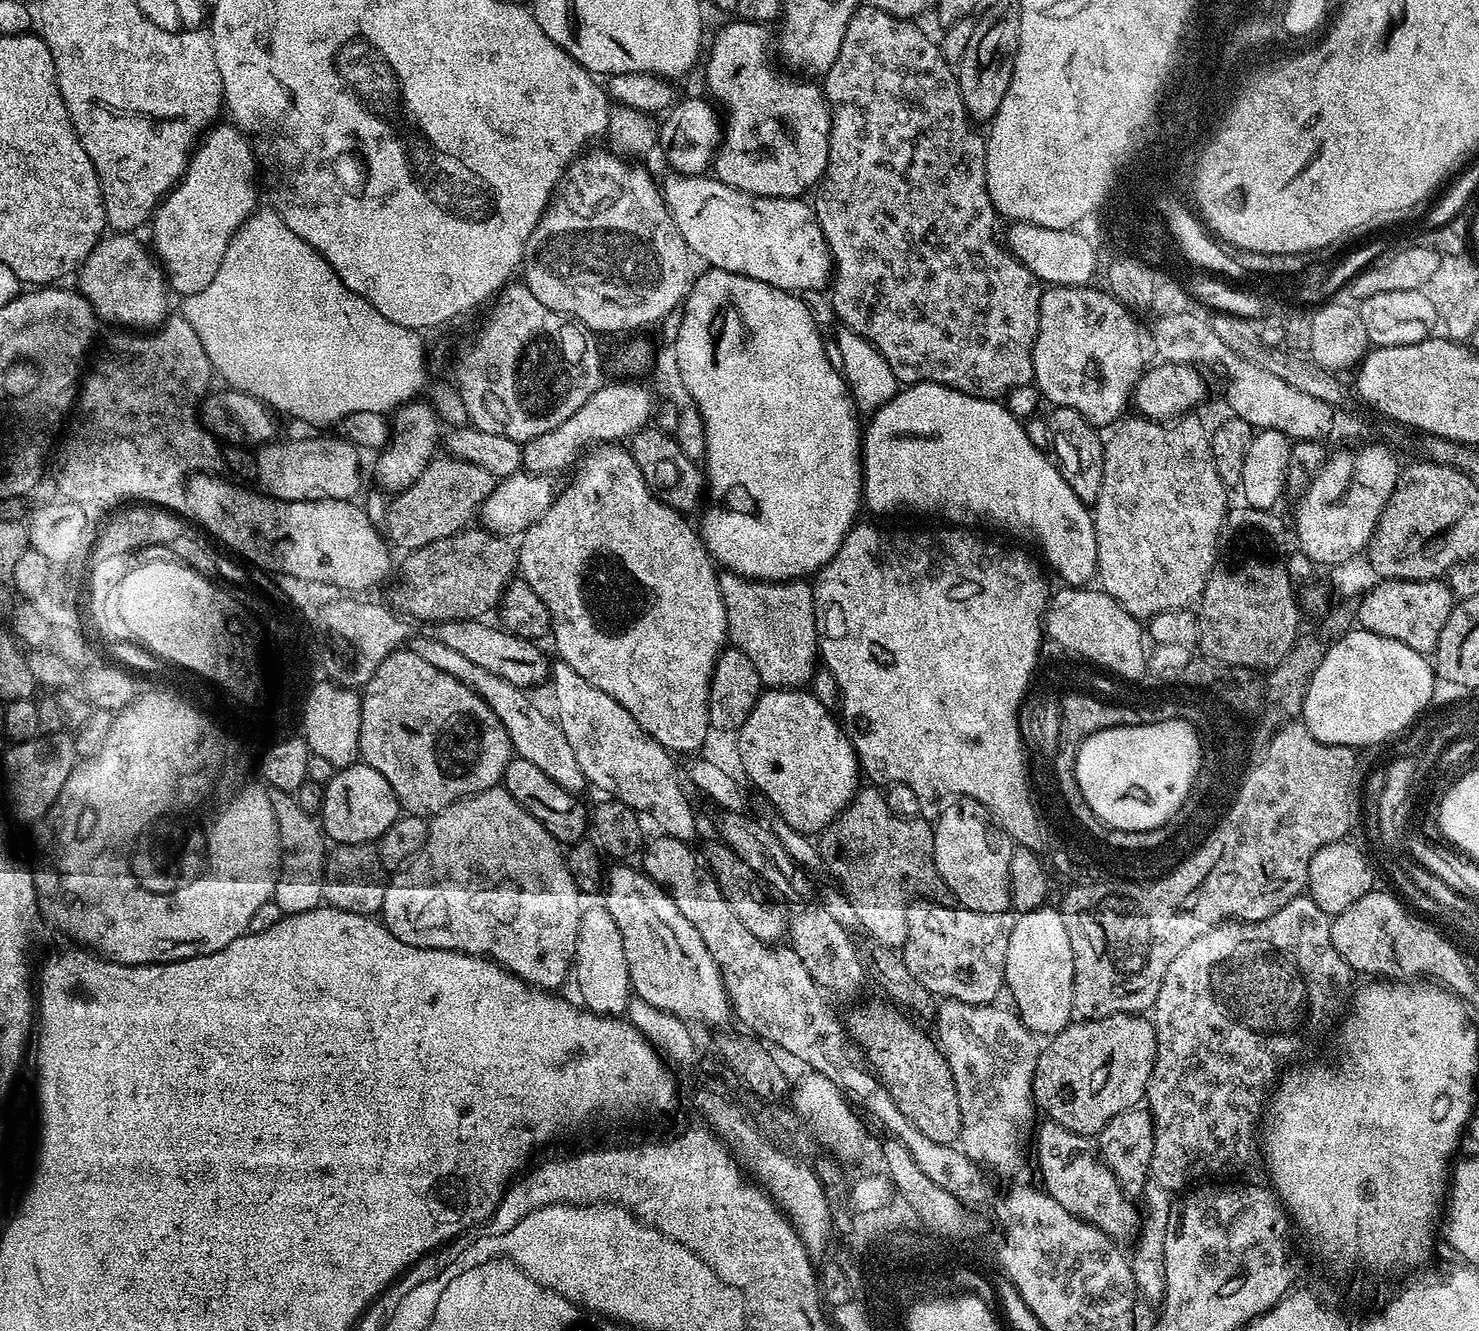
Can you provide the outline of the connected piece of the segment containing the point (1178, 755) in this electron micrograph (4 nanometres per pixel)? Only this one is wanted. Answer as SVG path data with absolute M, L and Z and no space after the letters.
M1181 719L1102 729L1082 742L1076 756L1082 798L1097 819L1118 831L1142 832L1162 827L1182 806L1192 772L1196 772L1196 736Z

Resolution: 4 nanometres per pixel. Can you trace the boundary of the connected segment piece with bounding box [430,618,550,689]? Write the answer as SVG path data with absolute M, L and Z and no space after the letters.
M483 619L474 620L442 620L433 623L430 635L438 642L451 646L458 654L470 658L476 666L482 666L484 670L490 670L490 674L498 674L498 678L506 678L514 686L527 689L531 680L545 680L550 676L550 660L544 657L541 646L536 642L529 642L515 633L505 630L503 627L492 624L484 624Z

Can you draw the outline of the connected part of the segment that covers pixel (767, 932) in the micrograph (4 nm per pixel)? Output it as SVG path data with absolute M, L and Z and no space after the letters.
M714 838L705 846L704 852L702 851L702 860L708 871L716 877L716 884L722 890L726 902L730 902L730 910L734 910L734 914L742 918L742 926L746 926L746 930L750 930L754 938L772 946L787 937L789 909L786 910L782 905L775 904L768 897L769 889L765 887L756 872L750 870L746 862L742 862L742 858L733 848Z

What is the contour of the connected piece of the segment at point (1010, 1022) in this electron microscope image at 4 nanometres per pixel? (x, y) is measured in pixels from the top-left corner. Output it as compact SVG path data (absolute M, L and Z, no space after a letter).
M943 999L936 1009L936 1018L934 1021L934 1026L938 1032L936 1033L936 1040L941 1048L941 1052L947 1058L948 1065L950 1066L951 1074L954 1076L954 1086L955 1094L958 1099L958 1108L961 1111L962 1115L962 1130L960 1131L959 1145L962 1152L966 1154L971 1160L975 1161L976 1164L979 1164L980 1167L986 1169L987 1171L991 1170L1009 1180L1016 1182L1025 1181L1028 1177L1028 1168L1030 1172L1030 1162L1025 1158L1024 1138L1026 1132L1024 1130L1025 1126L1033 1127L1035 1125L1034 1118L1038 1116L1037 1109L1035 1107L1035 1100L1032 1099L1033 1092L1033 1078L1034 1070L1037 1069L1037 1060L1040 1057L1041 1045L1037 1035L1026 1027L1025 1024L1021 1021L1018 1014L1013 1009L998 1008L996 1004L970 1004L966 1002L958 1002L957 1000L947 1000Z

